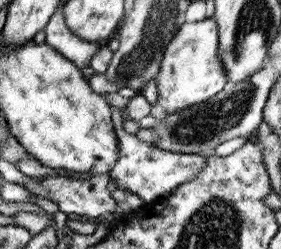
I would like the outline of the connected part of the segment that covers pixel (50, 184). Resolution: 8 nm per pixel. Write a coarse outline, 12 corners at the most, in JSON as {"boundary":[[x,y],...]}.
{"boundary":[[110,173],[39,179],[48,200],[74,219],[114,217]]}

